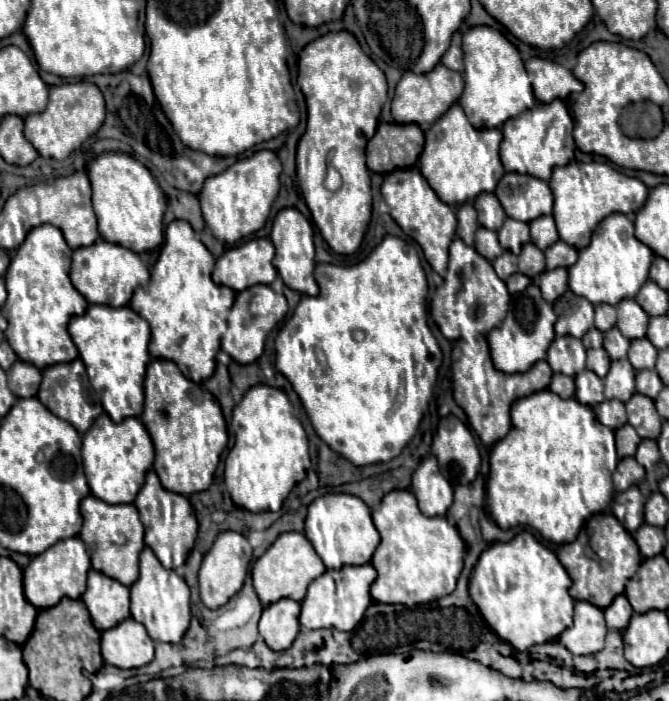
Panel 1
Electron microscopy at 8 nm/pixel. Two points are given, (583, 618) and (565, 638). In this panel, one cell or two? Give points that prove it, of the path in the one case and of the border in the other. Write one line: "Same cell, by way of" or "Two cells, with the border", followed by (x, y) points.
Same cell, by way of (572, 637)

